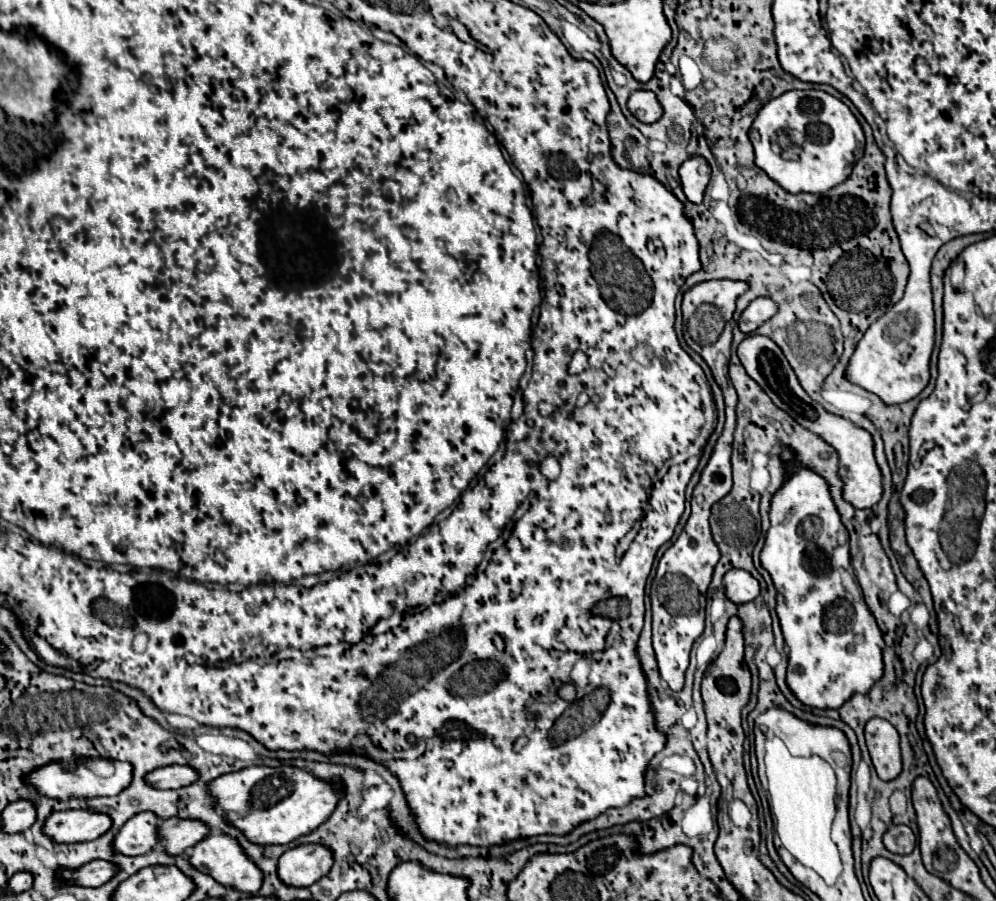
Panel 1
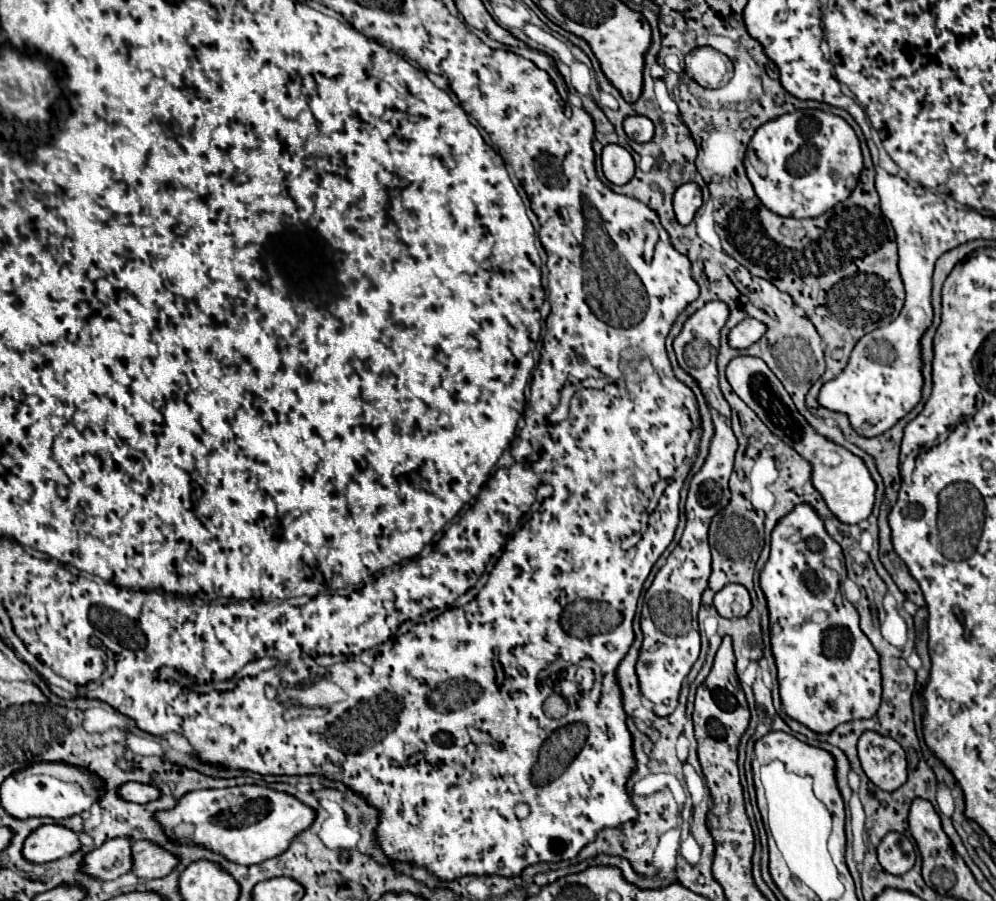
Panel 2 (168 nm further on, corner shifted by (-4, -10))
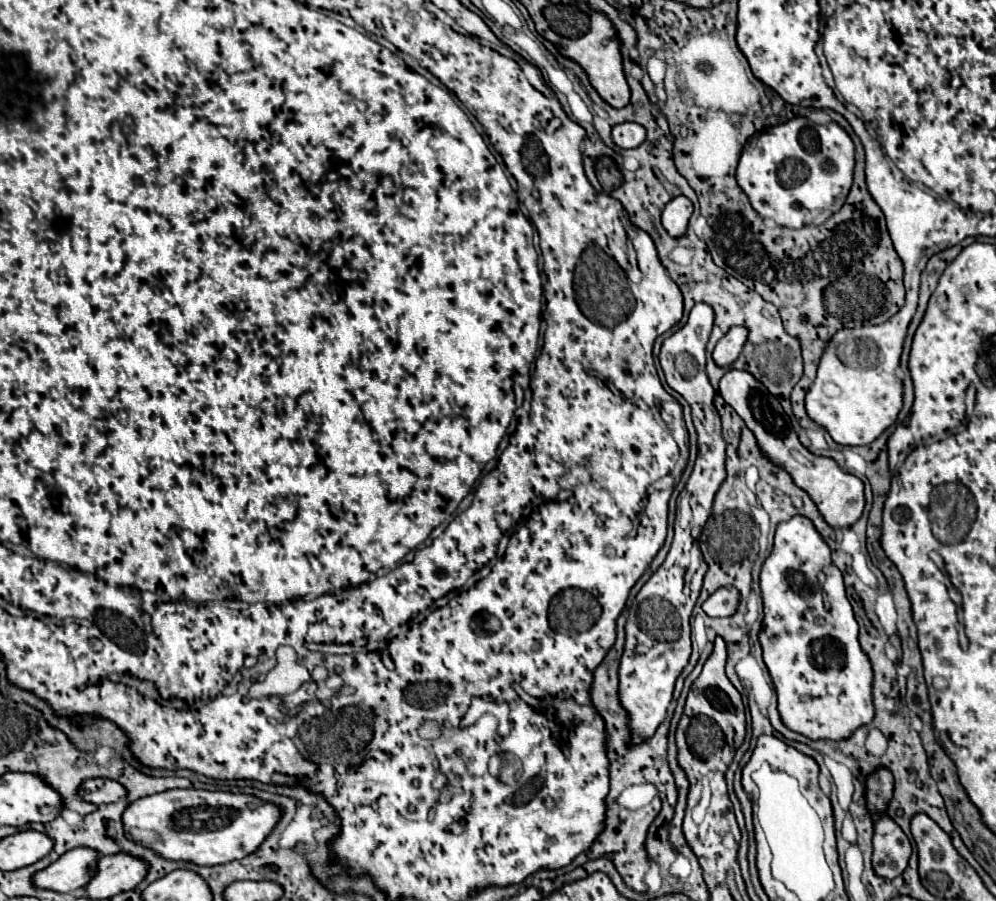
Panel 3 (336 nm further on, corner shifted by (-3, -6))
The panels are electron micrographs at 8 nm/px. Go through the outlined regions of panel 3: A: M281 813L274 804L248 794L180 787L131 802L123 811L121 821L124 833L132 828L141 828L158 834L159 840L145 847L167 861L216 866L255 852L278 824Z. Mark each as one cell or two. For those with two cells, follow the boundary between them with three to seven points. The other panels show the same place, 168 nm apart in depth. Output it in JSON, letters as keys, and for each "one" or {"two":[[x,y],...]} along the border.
{"A":"one"}

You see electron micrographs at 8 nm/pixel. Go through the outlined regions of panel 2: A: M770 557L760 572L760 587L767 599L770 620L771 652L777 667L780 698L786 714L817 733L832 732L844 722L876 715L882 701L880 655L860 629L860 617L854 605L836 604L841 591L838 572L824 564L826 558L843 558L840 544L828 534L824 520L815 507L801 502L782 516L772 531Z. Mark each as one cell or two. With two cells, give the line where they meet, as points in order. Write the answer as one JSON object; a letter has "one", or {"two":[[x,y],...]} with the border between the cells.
{"A":"one"}

